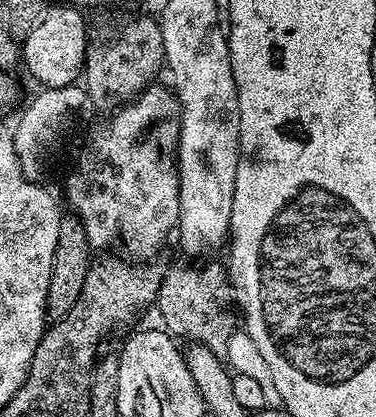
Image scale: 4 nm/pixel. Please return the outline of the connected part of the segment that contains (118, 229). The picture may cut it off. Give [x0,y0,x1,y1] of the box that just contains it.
[67,85,181,260]

